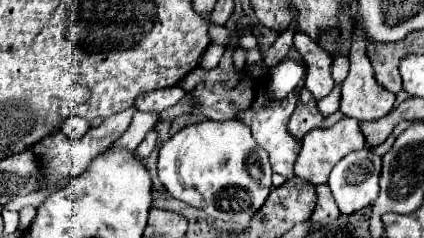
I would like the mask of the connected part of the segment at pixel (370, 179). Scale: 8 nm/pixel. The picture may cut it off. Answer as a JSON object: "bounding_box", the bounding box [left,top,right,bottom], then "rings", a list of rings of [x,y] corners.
{"bounding_box":[328,146,382,214],"rings":[[[364,146],[362,150],[350,152],[344,156],[332,170],[328,186],[336,198],[336,204],[342,214],[354,214],[358,210],[368,208],[380,194],[380,174],[382,174],[382,156],[374,154],[370,146]]]}

